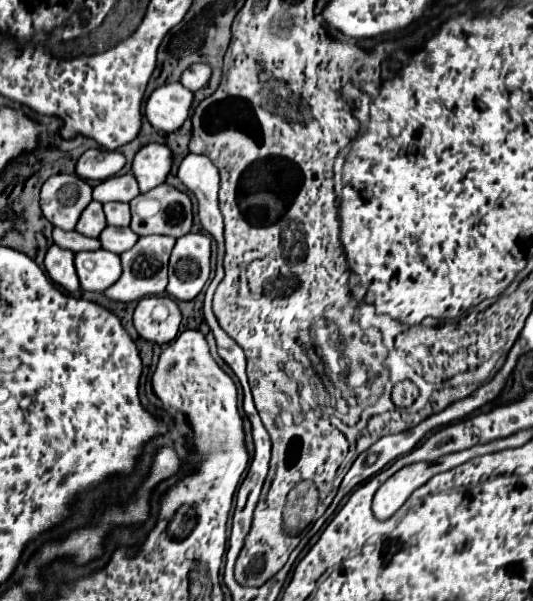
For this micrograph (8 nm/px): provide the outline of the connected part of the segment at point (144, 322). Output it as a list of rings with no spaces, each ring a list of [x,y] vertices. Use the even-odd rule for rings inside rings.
[[[149,296],[149,298],[139,300],[139,304],[135,308],[135,314],[133,314],[133,324],[135,324],[141,338],[145,338],[149,342],[157,342],[157,344],[167,344],[179,332],[181,312],[179,312],[173,298],[169,298],[169,296]],[[157,304],[165,304],[169,308],[169,316],[163,322],[153,322],[151,320],[151,310]]]

